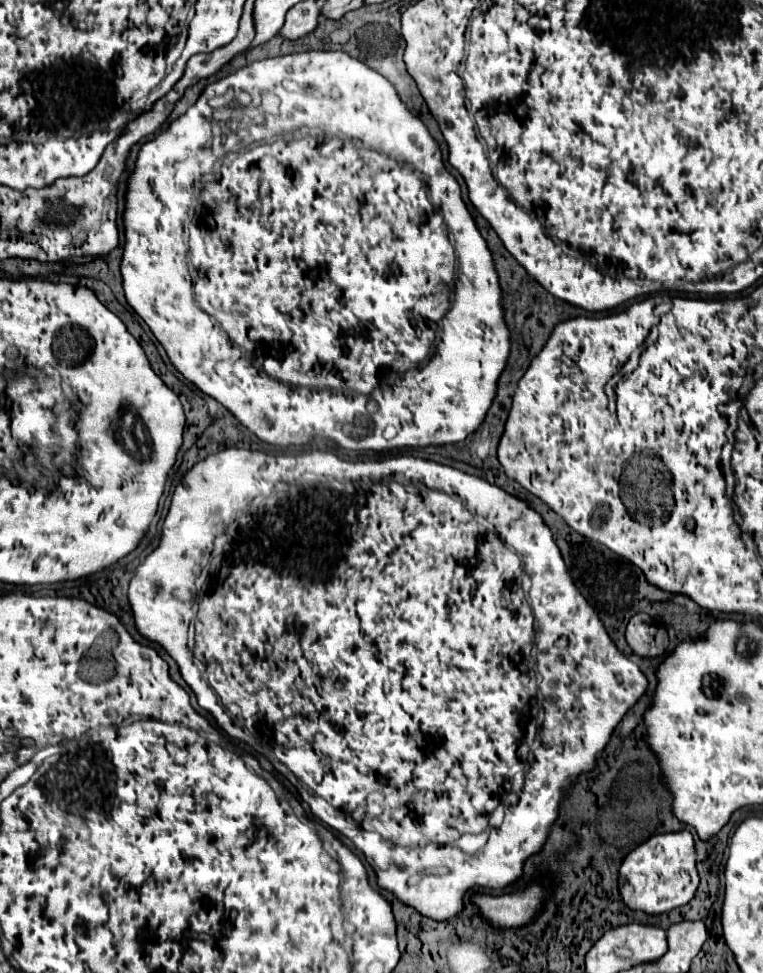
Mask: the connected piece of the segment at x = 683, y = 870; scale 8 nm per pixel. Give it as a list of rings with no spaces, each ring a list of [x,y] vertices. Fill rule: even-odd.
[[[689,830],[651,836],[625,858],[625,864],[621,864],[621,896],[633,910],[643,910],[647,914],[669,912],[687,904],[695,896],[697,888],[697,850]]]

